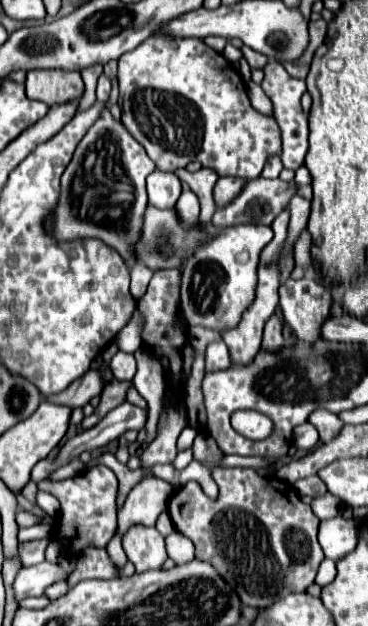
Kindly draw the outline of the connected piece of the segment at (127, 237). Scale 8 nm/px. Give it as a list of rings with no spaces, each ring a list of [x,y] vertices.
[[[105,111],[79,141],[75,155],[61,177],[59,201],[43,221],[45,233],[57,241],[99,239],[119,251],[127,267],[131,267],[135,261],[133,247],[141,239],[143,215],[147,209],[145,179],[155,169],[157,167],[145,149],[109,111]]]

